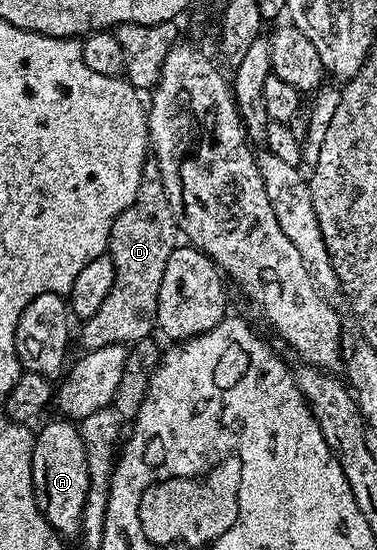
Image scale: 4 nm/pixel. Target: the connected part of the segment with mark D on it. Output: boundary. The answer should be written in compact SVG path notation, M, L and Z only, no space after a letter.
M145 159L138 194L134 194L134 202L130 202L130 206L118 214L110 230L106 254L114 262L114 284L110 286L110 292L103 299L102 306L98 306L97 312L79 325L81 349L93 352L102 346L115 344L134 346L153 335L162 270L166 270L166 262L177 247L176 216L172 213L160 168L155 159Z

